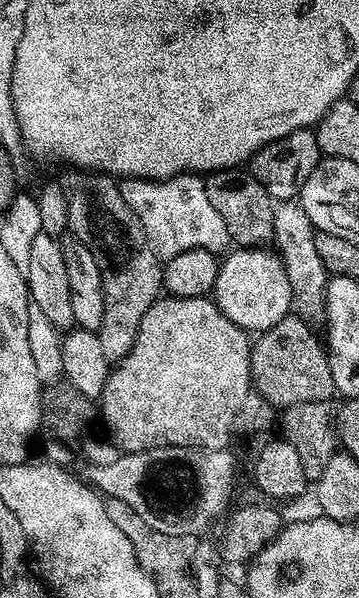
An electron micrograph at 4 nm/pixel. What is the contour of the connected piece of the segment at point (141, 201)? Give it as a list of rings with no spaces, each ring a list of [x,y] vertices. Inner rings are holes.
[[[186,173],[170,179],[125,177],[119,186],[123,201],[127,201],[129,208],[139,217],[158,259],[164,261],[199,248],[221,253],[230,246],[227,225],[223,225],[223,217],[219,217],[215,205],[211,205],[205,192],[205,180],[200,174]]]

